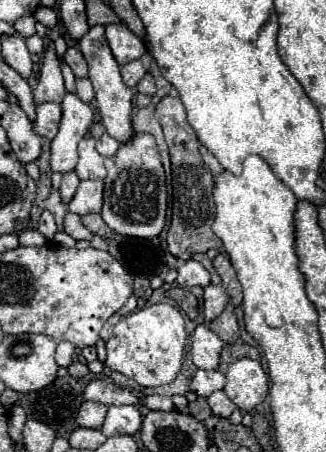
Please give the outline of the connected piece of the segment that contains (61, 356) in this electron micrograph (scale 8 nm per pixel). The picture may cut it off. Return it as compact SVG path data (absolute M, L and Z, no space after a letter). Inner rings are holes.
M68 341L58 343L58 347L56 347L56 363L58 363L58 367L68 367L72 363L74 349L76 347L72 343L68 343Z

